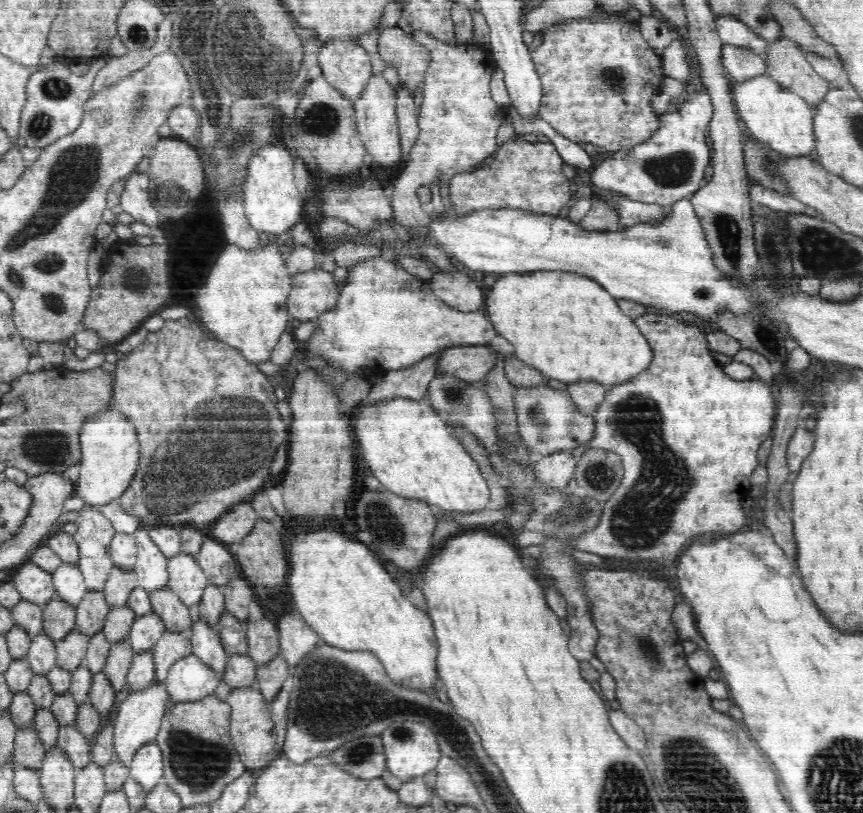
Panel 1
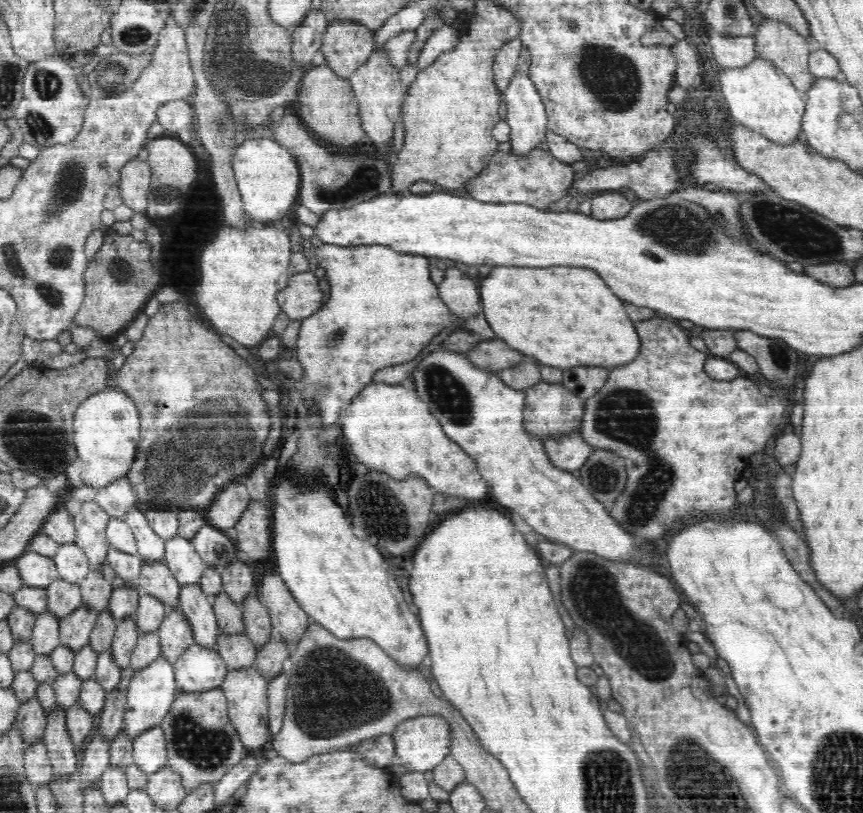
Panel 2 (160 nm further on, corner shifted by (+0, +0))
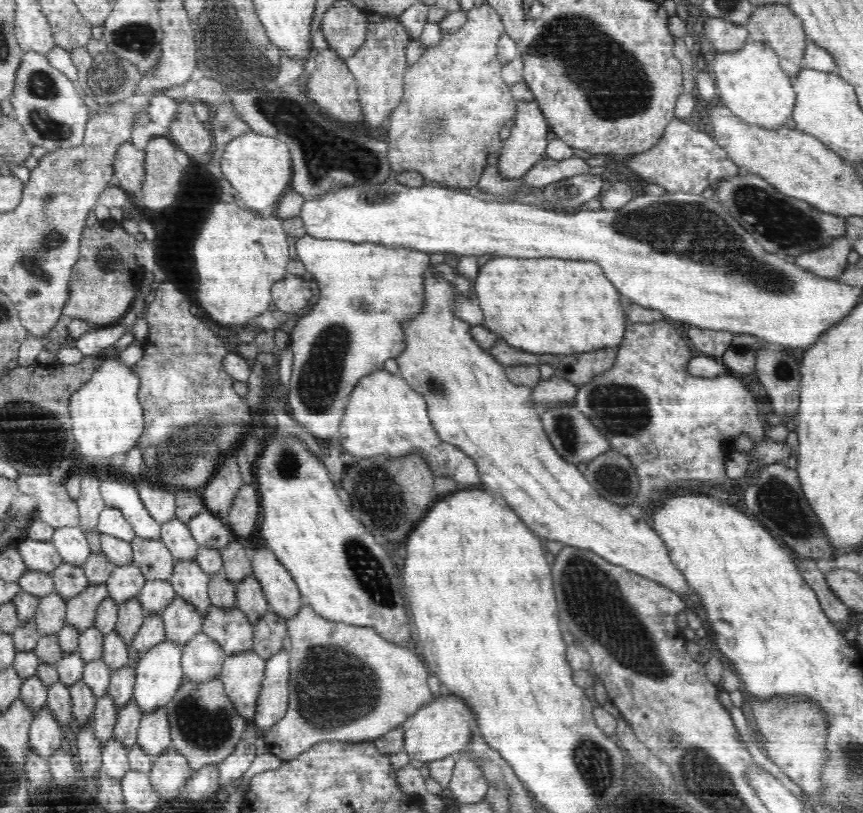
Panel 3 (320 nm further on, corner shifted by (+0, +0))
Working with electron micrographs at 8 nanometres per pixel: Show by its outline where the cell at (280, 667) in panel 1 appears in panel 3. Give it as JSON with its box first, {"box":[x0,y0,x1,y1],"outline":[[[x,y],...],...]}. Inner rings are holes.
{"box":[253,611,287,661],"outline":[[[270,611],[253,626],[253,650],[265,661],[283,648],[287,637],[287,624]]]}

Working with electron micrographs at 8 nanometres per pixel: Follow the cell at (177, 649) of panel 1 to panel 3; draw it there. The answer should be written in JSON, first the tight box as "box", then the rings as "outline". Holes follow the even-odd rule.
{"box":[160,596,203,646],"outline":[[[176,596],[162,612],[160,612],[167,642],[175,646],[184,646],[196,634],[202,632],[203,618],[190,602]]]}

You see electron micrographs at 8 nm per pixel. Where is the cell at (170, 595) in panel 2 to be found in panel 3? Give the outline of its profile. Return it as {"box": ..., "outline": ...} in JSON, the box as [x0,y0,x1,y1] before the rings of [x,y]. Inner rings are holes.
{"box":[130,536,176,582],"outline":[[[135,536],[130,544],[133,551],[133,564],[138,566],[147,582],[150,580],[169,582],[176,563],[161,538],[155,541],[142,540]]]}

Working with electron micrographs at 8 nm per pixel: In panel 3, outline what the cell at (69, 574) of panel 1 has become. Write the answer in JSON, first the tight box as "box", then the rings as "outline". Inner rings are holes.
{"box":[52,527,90,568],"outline":[[[66,527],[55,531],[52,543],[57,548],[63,562],[68,562],[77,568],[83,568],[84,562],[90,556],[90,546],[85,538],[82,527]]]}

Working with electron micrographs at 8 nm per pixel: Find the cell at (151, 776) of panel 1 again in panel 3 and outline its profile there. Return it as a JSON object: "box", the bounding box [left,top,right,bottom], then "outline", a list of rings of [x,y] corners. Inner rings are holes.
{"box":[137,708,172,758],"outline":[[[164,708],[144,714],[138,728],[137,742],[154,758],[172,749],[170,723]]]}

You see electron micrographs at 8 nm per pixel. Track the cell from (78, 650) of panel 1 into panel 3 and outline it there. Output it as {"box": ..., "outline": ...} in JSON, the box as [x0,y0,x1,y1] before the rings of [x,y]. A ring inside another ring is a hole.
{"box":[65,583,109,633],"outline":[[[106,583],[88,585],[86,590],[76,594],[67,602],[65,623],[72,625],[78,633],[95,624],[98,606],[109,597]]]}

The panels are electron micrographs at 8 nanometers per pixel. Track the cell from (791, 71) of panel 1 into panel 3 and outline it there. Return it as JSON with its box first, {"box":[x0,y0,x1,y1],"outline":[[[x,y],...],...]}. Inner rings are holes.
{"box":[744,4,809,77],"outline":[[[770,4],[755,7],[744,26],[747,27],[750,41],[772,48],[778,56],[780,67],[791,77],[798,76],[798,72],[802,70],[801,63],[809,46],[809,39],[803,29],[802,21],[789,6]]]}

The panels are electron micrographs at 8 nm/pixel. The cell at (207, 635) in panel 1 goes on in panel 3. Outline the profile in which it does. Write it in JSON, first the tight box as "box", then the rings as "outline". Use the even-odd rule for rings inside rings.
{"box":[169,561,212,618],"outline":[[[195,561],[175,564],[169,582],[177,596],[190,602],[204,618],[212,606],[208,593],[209,580],[210,576]]]}

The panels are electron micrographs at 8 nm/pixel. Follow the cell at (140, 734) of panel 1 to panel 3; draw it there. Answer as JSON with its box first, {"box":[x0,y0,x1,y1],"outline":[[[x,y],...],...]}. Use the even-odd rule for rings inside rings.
{"box":[133,640,184,714],"outline":[[[166,640],[141,654],[140,662],[136,664],[133,690],[135,706],[138,706],[141,714],[152,714],[152,712],[164,708],[173,699],[176,691],[184,682],[182,653],[182,646],[175,646],[174,643]]]}

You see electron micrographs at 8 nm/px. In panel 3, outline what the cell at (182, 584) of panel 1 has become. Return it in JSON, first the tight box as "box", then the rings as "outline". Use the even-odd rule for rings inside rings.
{"box":[161,517,199,564],"outline":[[[178,517],[161,525],[161,540],[170,550],[176,564],[196,561],[199,545],[192,537],[189,526]]]}

